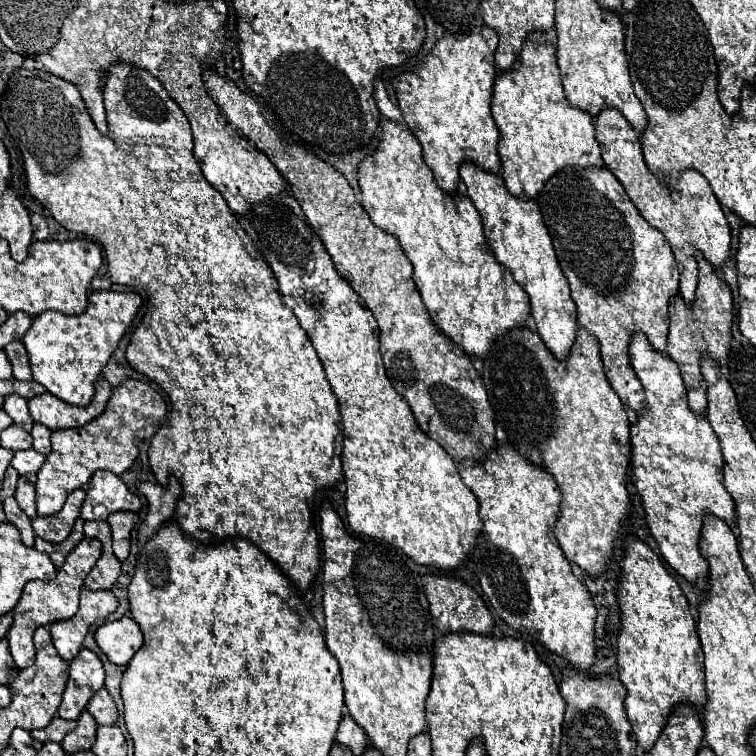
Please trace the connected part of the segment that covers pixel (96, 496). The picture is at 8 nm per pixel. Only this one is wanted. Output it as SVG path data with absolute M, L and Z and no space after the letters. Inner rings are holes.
M98 470L90 478L86 486L86 498L82 504L82 518L84 520L104 520L112 512L138 512L142 508L140 498L132 494L126 484L108 470ZM104 506L102 512L96 514L96 508Z

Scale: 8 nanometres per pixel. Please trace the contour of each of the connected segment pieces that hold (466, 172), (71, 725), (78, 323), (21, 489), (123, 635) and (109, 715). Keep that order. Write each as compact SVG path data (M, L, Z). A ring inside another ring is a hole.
M472 162L460 164L460 180L466 184L466 194L482 216L484 236L488 246L494 250L496 260L508 268L514 280L526 290L530 298L530 314L536 320L540 338L558 360L564 360L570 354L572 342L576 340L576 308L574 300L570 298L566 276L562 276L556 260L550 234L546 232L544 220L538 212L538 204L528 198L512 196L506 190L500 174L486 172Z
M54 718L46 728L42 728L42 730L32 730L30 734L32 734L32 738L36 738L36 740L40 740L40 742L48 742L48 740L52 740L52 742L60 742L70 730L74 730L76 728L76 722L68 722L68 720L62 720L62 718Z
M96 290L88 294L88 308L80 316L66 316L56 310L46 310L36 316L22 338L30 358L32 378L66 404L86 406L90 396L94 396L94 380L100 376L126 328L132 324L140 304L142 298L136 292Z
M24 474L18 478L18 488L16 488L16 502L22 512L28 514L28 518L36 518L36 494L34 494L34 482L36 474Z
M130 616L102 624L94 638L108 660L118 666L126 666L142 646L142 632Z
M106 688L98 690L94 694L94 698L88 702L86 710L96 718L98 724L104 724L104 726L112 726L116 724L118 720L118 710L116 710L116 704L112 700L112 696L108 694Z

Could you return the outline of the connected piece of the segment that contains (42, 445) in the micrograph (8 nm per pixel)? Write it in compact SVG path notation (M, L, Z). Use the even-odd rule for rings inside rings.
M34 424L30 434L34 438L34 448L46 456L50 452L50 430L42 424Z

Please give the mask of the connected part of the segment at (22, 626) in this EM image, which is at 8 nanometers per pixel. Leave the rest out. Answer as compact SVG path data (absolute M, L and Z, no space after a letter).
M84 538L66 558L64 566L58 570L54 580L48 582L28 582L24 586L24 592L14 608L14 622L6 634L8 642L10 642L10 652L14 656L14 662L18 668L26 668L30 664L34 664L34 642L32 642L32 634L38 626L50 626L52 622L64 620L64 618L72 618L78 612L78 596L80 590L84 586L84 578L88 576L88 572L92 570L92 566L96 564L96 560L102 554L102 544L100 540L94 538Z

